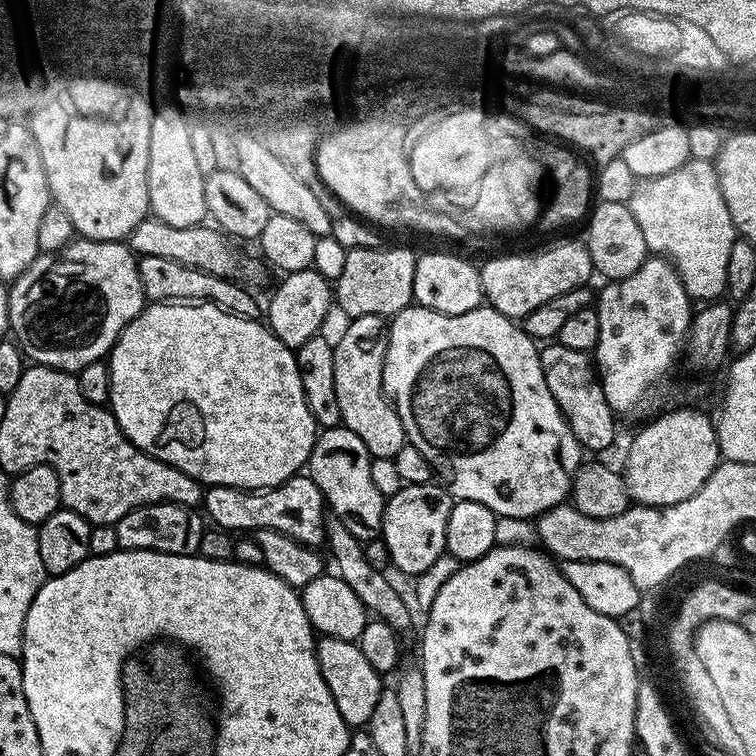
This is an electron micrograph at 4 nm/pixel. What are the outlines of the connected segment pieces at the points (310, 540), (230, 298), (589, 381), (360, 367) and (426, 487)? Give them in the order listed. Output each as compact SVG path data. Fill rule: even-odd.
M297 474L291 476L284 484L259 490L213 484L204 493L202 508L207 519L215 527L233 534L252 534L257 528L261 528L262 530L278 530L314 549L319 549L325 543L324 495L322 490L318 490L312 477L307 474Z
M139 257L140 277L145 297L152 302L179 302L182 304L213 304L235 316L245 316L247 320L257 319L262 312L262 304L247 292L243 283L228 280L225 276L215 276L174 262L174 258Z
M548 342L539 349L542 374L546 378L546 386L550 386L550 394L554 394L554 402L562 410L570 430L578 438L581 449L600 452L608 448L616 440L617 417L612 407L606 402L606 394L600 385L593 357L587 352L570 350L570 346L562 346L558 342Z
M366 314L357 320L349 319L344 333L334 340L334 390L338 397L340 422L343 427L354 430L370 455L378 459L395 460L398 450L406 443L402 418L398 418L395 406L388 399L384 390L384 363L388 349L389 321L382 316Z
M439 482L431 484L404 484L393 496L387 497L380 536L392 564L409 578L427 570L446 552L446 522L454 501L447 488Z

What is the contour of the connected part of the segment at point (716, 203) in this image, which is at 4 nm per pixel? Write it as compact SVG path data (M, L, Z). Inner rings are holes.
M689 158L685 164L678 166L678 170L670 170L670 174L662 174L653 180L640 180L626 203L642 229L642 238L646 238L649 253L663 256L675 266L682 278L682 286L686 286L686 294L693 301L715 302L727 293L726 265L738 233L730 218L730 210L726 210L726 198L722 198L722 186L718 186L713 161Z

